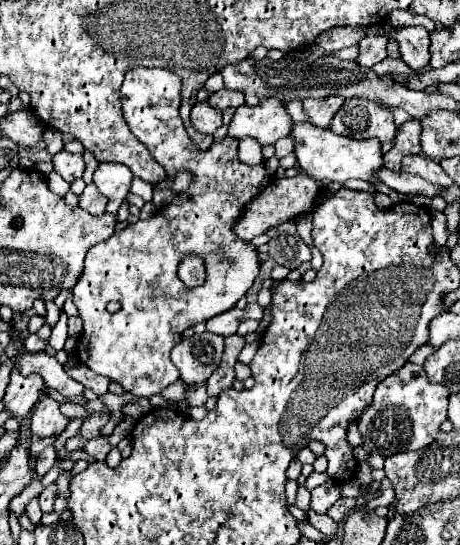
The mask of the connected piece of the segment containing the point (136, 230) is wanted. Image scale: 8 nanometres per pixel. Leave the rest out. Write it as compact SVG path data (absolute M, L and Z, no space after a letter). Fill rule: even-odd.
M132 68L128 70L124 84L120 88L122 112L130 126L130 132L148 148L158 164L162 164L168 176L174 176L178 170L186 168L194 172L196 180L190 188L174 198L168 206L160 208L152 218L138 220L136 224L128 224L124 230L114 232L108 240L92 246L86 254L84 274L78 278L72 288L74 304L78 308L80 318L84 320L84 330L78 338L78 360L92 368L94 372L108 376L118 382L132 396L152 398L160 394L166 386L180 380L174 362L170 360L170 352L176 342L182 340L182 332L192 328L198 322L206 322L208 318L222 314L246 294L258 276L258 256L256 248L250 242L242 242L232 234L232 222L242 214L244 206L258 196L268 186L268 170L266 166L244 166L238 160L238 140L226 136L222 142L214 142L206 152L200 152L194 142L188 138L182 120L180 120L180 78L166 68ZM184 254L198 254L206 262L206 284L200 288L186 288L176 270ZM108 302L120 302L118 312L108 312Z

